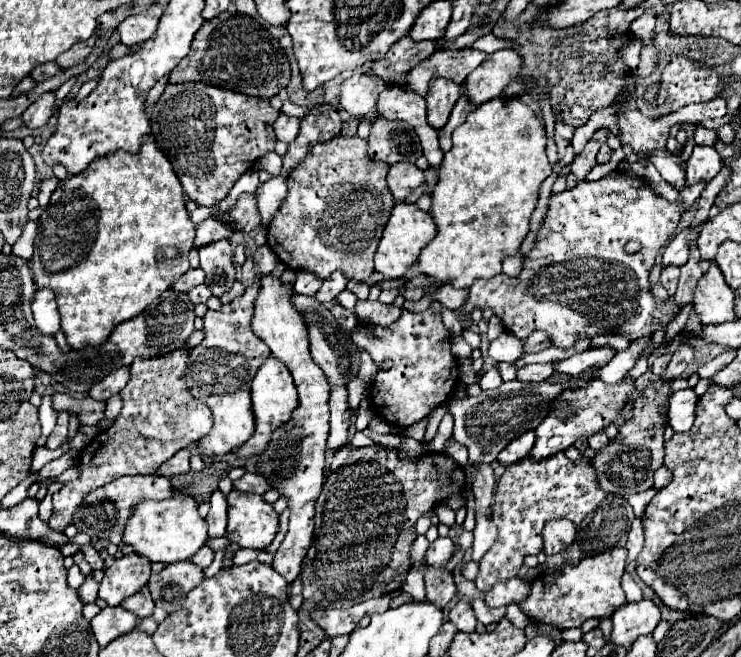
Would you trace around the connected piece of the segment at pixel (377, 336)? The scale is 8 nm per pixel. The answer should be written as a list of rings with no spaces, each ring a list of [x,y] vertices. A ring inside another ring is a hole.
[[[430,310],[422,314],[404,312],[388,328],[360,322],[352,330],[352,340],[358,348],[368,350],[378,366],[378,374],[368,388],[370,406],[376,416],[394,426],[408,428],[426,418],[432,408],[448,400],[448,394],[460,378],[458,362],[450,354],[450,334],[442,324],[442,316]],[[386,360],[392,362],[390,368],[382,368]]]

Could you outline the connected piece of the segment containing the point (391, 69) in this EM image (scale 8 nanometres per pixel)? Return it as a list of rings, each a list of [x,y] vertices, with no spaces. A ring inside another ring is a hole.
[[[404,36],[402,40],[398,40],[398,44],[394,44],[394,48],[390,48],[386,58],[376,60],[372,64],[372,70],[382,80],[402,80],[408,68],[414,68],[418,60],[424,60],[434,50],[436,50],[436,44],[430,40],[414,42],[410,36]]]

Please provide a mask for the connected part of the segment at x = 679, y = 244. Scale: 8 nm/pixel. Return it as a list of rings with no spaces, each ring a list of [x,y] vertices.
[[[702,224],[698,226],[688,226],[684,228],[682,232],[678,232],[674,236],[674,240],[666,246],[664,250],[664,256],[662,256],[662,262],[664,266],[668,264],[674,264],[674,266],[682,266],[688,262],[688,256],[690,256],[690,246],[698,240],[698,232],[700,232]]]

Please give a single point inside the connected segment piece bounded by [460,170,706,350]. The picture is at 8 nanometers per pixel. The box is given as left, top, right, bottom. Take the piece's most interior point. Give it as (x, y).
(578, 280)

